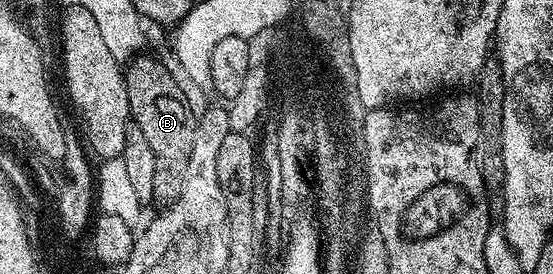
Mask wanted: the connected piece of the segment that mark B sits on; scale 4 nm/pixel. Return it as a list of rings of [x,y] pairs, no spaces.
[[[141,53],[127,60],[124,67],[126,97],[132,110],[131,122],[142,129],[146,141],[150,141],[150,150],[154,153],[154,193],[153,200],[160,205],[174,202],[190,165],[190,151],[194,149],[194,133],[197,116],[192,115],[192,107],[184,96],[176,79],[149,53]]]

